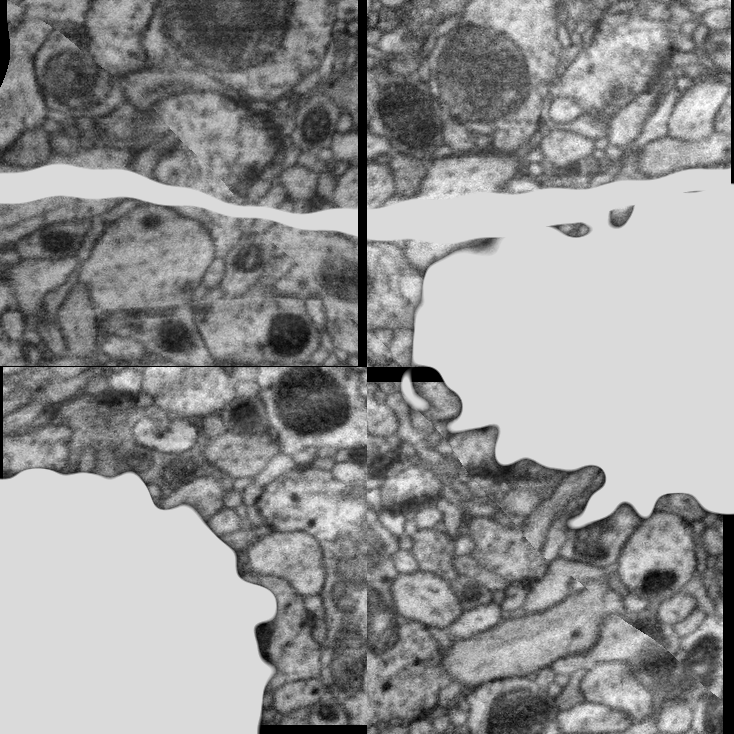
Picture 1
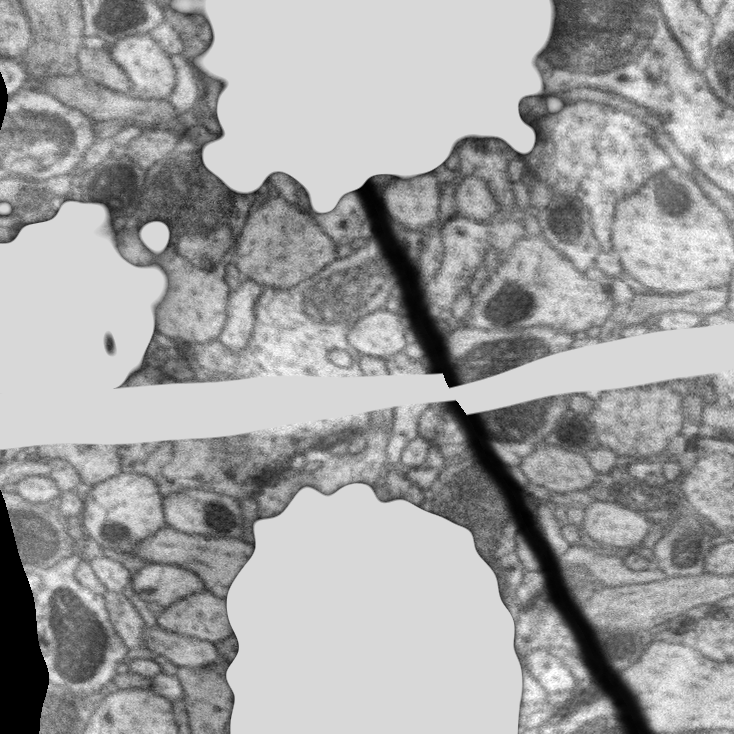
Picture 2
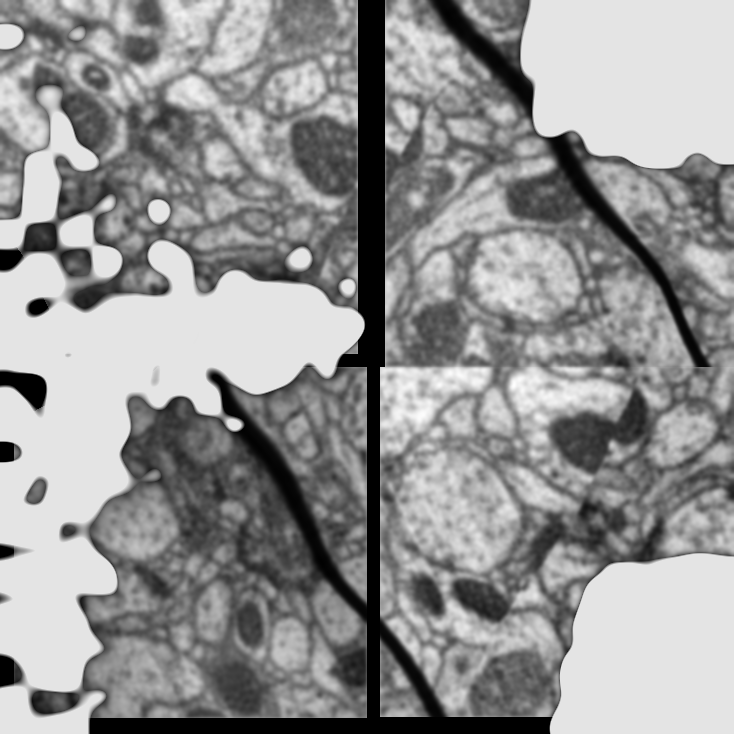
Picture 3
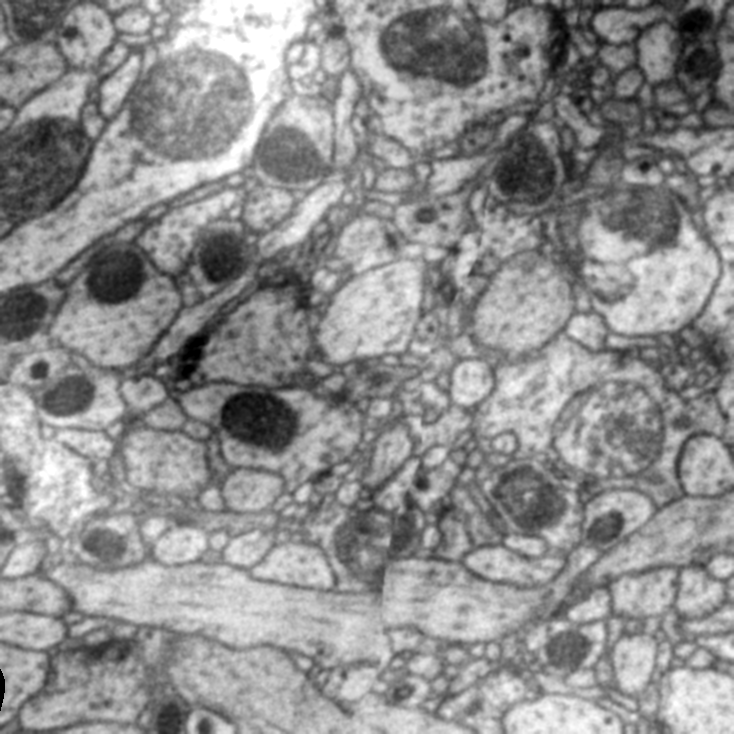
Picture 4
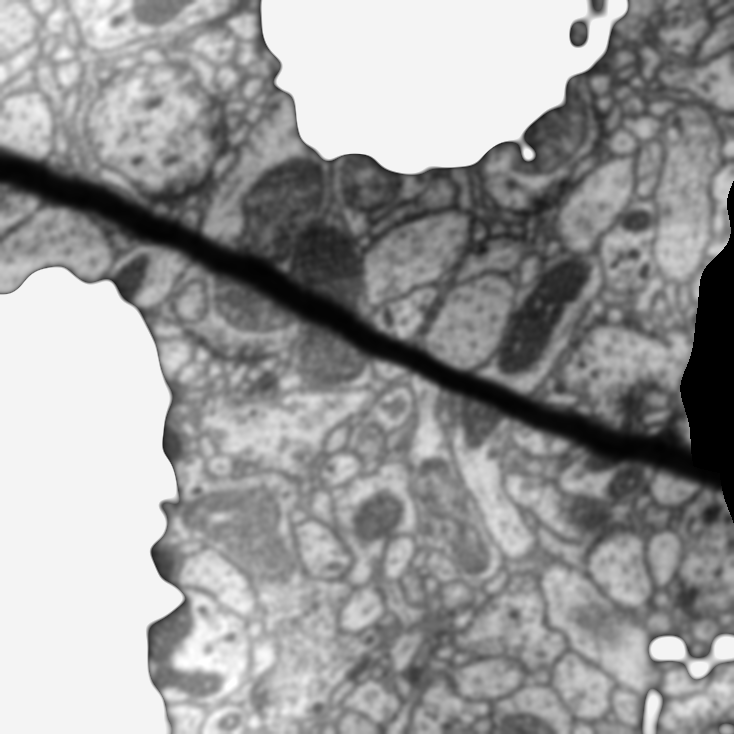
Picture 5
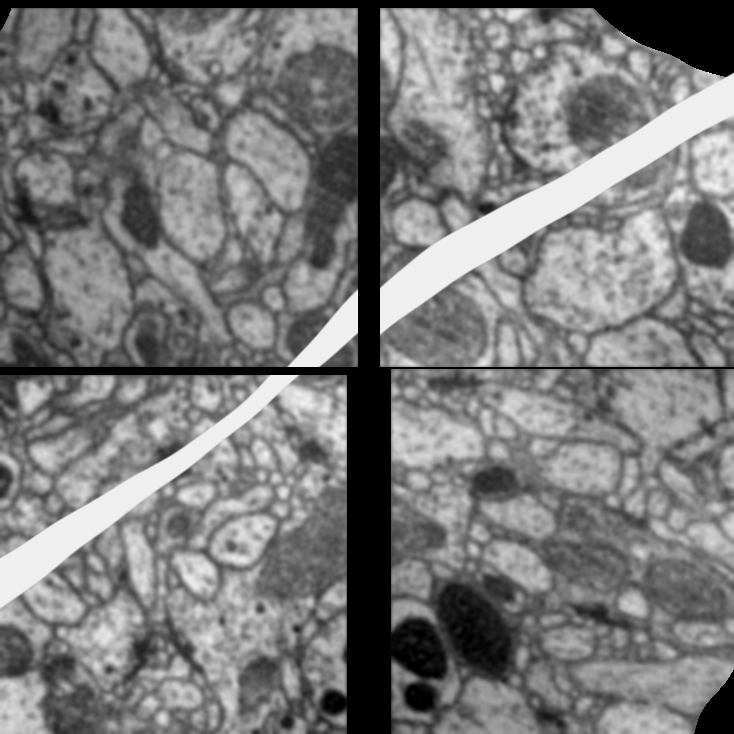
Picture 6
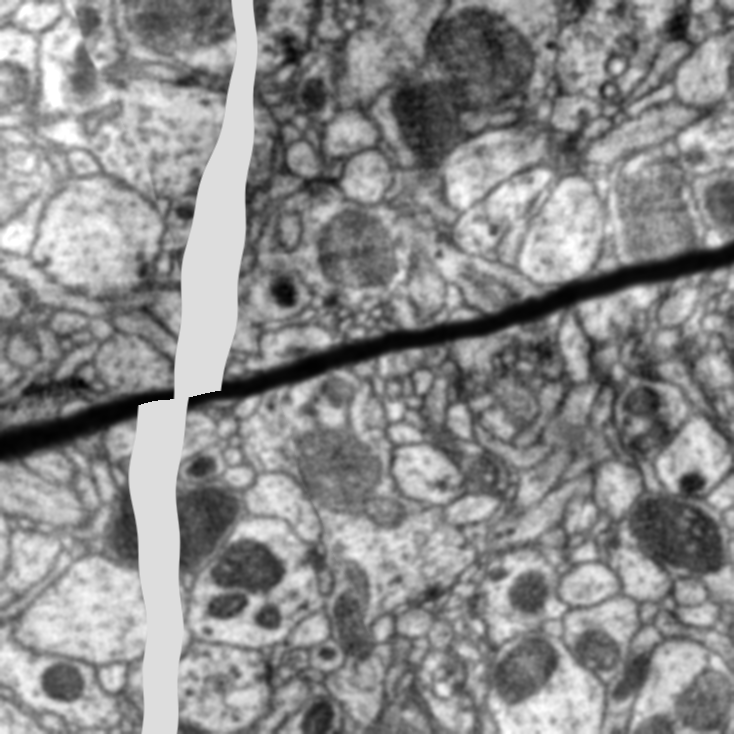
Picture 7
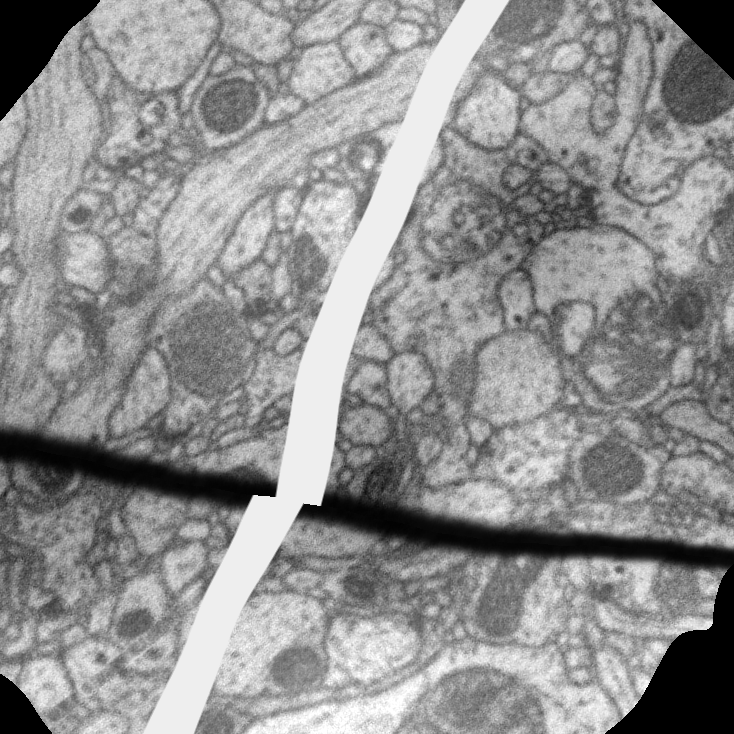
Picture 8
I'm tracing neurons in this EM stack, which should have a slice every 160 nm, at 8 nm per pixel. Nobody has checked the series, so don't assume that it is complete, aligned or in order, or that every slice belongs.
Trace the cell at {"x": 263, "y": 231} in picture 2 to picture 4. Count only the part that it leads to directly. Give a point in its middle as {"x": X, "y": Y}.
{"x": 527, "y": 304}

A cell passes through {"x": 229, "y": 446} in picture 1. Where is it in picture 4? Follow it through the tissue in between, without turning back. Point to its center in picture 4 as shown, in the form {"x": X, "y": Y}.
{"x": 245, "y": 490}

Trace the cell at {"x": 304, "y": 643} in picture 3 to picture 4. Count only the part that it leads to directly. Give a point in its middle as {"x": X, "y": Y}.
{"x": 183, "y": 544}

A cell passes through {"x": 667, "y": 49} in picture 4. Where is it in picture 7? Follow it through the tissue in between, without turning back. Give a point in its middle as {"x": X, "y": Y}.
{"x": 703, "y": 80}

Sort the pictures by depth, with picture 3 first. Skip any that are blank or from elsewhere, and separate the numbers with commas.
3, 5, 6, 7, 1, 2, 8, 4

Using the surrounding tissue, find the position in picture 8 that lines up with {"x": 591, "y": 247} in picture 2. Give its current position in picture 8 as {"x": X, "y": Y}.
{"x": 321, "y": 578}

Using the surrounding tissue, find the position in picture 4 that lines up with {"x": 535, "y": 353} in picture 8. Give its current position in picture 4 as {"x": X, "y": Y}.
{"x": 565, "y": 291}

